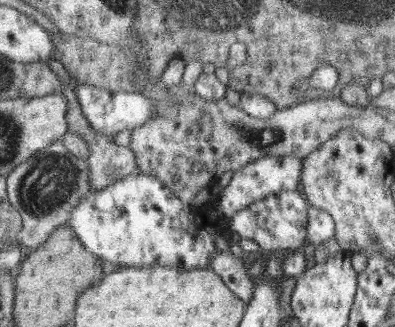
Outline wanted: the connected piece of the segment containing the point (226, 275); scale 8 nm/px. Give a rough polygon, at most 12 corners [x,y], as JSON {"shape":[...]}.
{"shape":[[231,251],[211,257],[211,267],[249,306],[257,282]]}

